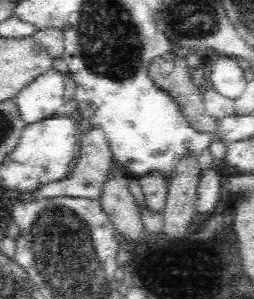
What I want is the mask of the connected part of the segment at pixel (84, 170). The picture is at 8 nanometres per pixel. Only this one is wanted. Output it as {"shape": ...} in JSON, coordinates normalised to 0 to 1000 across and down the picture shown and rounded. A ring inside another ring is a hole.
{"shape":[[[358,418],[343,441],[311,438],[307,452],[315,508],[303,518],[303,535],[280,562],[280,582],[268,595],[236,605],[209,609],[193,619],[169,622],[150,635],[118,642],[110,652],[91,652],[98,669],[177,669],[177,662],[217,662],[232,656],[272,659],[335,659],[366,669],[394,669],[394,649],[406,639],[406,609],[429,589],[429,562],[449,545],[441,512],[433,508],[433,485],[421,472],[406,431]]]}

